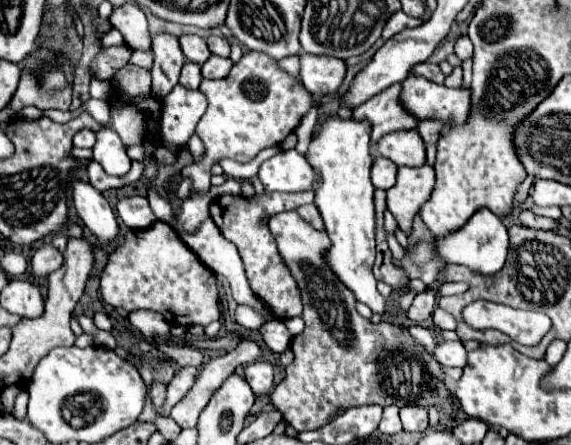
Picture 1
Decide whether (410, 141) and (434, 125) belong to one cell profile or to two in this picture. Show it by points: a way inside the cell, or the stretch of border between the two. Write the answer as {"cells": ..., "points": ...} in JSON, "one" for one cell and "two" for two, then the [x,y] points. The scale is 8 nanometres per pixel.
{"cells":"two","points":[[416,129],[417,132],[421,135],[421,138],[423,139],[426,148],[426,163]]}

